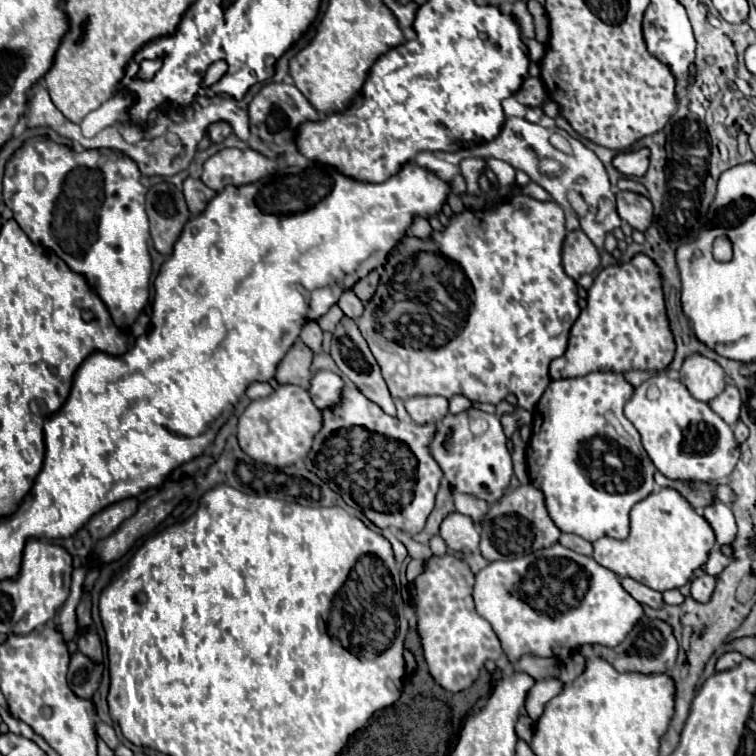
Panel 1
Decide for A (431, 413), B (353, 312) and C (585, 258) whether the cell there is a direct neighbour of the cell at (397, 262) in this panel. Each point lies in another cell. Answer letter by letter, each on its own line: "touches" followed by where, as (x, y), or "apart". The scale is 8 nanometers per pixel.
A: touches (426, 395)
B: touches (362, 312)
C: touches (562, 260)

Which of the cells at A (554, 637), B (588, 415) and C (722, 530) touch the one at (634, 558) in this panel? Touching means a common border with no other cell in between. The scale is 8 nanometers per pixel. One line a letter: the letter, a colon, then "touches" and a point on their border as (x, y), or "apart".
A: touches (605, 567)
B: touches (629, 520)
C: touches (710, 527)

